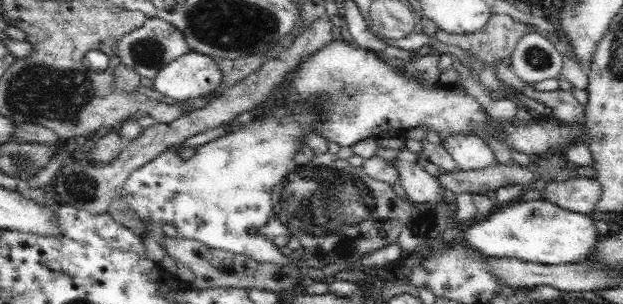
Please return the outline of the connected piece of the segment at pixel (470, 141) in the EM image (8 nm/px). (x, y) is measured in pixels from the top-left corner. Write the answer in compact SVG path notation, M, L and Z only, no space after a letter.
M456 134L442 142L462 171L471 171L499 164L495 152L479 136Z

